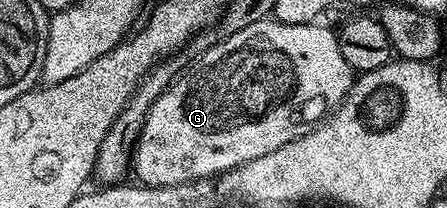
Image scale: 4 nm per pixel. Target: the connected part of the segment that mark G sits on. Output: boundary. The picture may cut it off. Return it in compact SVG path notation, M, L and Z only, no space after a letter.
M269 16L254 24L246 24L246 28L242 28L238 32L221 37L220 41L203 51L199 55L200 59L185 74L183 71L172 85L154 100L149 108L144 127L136 141L135 150L132 151L130 170L134 176L136 173L135 181L146 186L177 186L187 182L215 179L217 176L225 174L227 170L235 170L236 167L246 164L250 160L258 160L258 156L266 156L266 152L274 152L274 148L282 148L282 144L292 142L301 134L307 134L311 127L331 114L348 95L348 89L352 87L354 81L354 71L350 68L350 64L346 64L346 59L342 57L342 48L337 31L331 30L328 26L320 25L316 22L286 24L285 22L277 22L275 17Z

